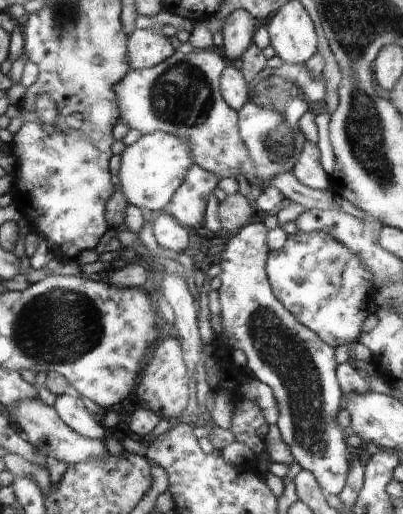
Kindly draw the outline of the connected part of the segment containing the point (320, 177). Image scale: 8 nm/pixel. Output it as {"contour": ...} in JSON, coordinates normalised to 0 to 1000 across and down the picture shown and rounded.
{"contour":[[[759,268],[737,317],[722,335],[742,356],[772,368],[804,370],[816,364],[819,350],[811,348],[811,337],[801,333],[797,315],[794,290],[787,290],[787,282]]]}

